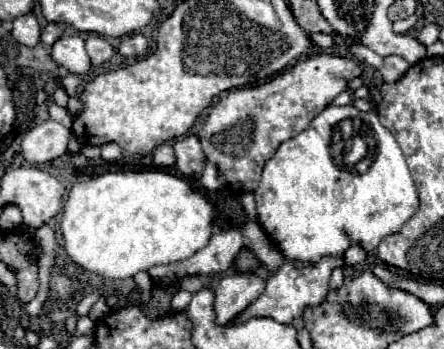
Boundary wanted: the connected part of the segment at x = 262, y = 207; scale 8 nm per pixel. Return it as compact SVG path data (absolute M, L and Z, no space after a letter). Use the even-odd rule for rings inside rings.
M327 106L321 114L317 114L313 120L311 120L311 124L303 130L303 132L299 132L297 136L293 136L291 140L287 140L287 142L283 142L279 148L277 148L277 152L273 154L273 158L271 160L267 160L267 164L263 166L263 174L261 174L261 182L259 182L259 186L257 186L257 190L253 192L255 194L255 202L257 202L257 214L259 214L259 222L261 222L261 226L265 228L265 232L269 234L269 238L273 240L273 242L277 242L277 248L281 250L281 254L287 258L287 260L297 260L297 262L305 262L305 264L317 264L317 262L321 262L323 258L329 258L329 256L341 256L349 246L353 246L353 244L357 244L357 246L361 246L363 250L367 250L367 252L371 252L371 250L375 250L377 248L377 244L385 238L385 236L391 236L393 232L399 232L401 230L401 226L417 212L417 208L419 208L419 196L417 196L417 188L415 188L415 182L413 182L413 178L411 178L411 172L409 172L409 168L407 168L407 162L405 162L405 156L403 156L403 152L401 152L401 148L399 148L399 144L395 142L395 138L393 138L393 134L387 130L387 128L383 128L381 126L381 122L379 122L379 118L377 118L377 112L375 110L369 110L369 112L359 112L355 106ZM353 118L361 118L363 120L363 124L369 128L369 132L373 134L373 138L377 140L377 146L375 146L375 156L373 156L373 160L371 160L371 164L367 166L367 168L355 168L355 166L347 166L347 160L345 160L345 152L347 152L347 120L353 120Z

